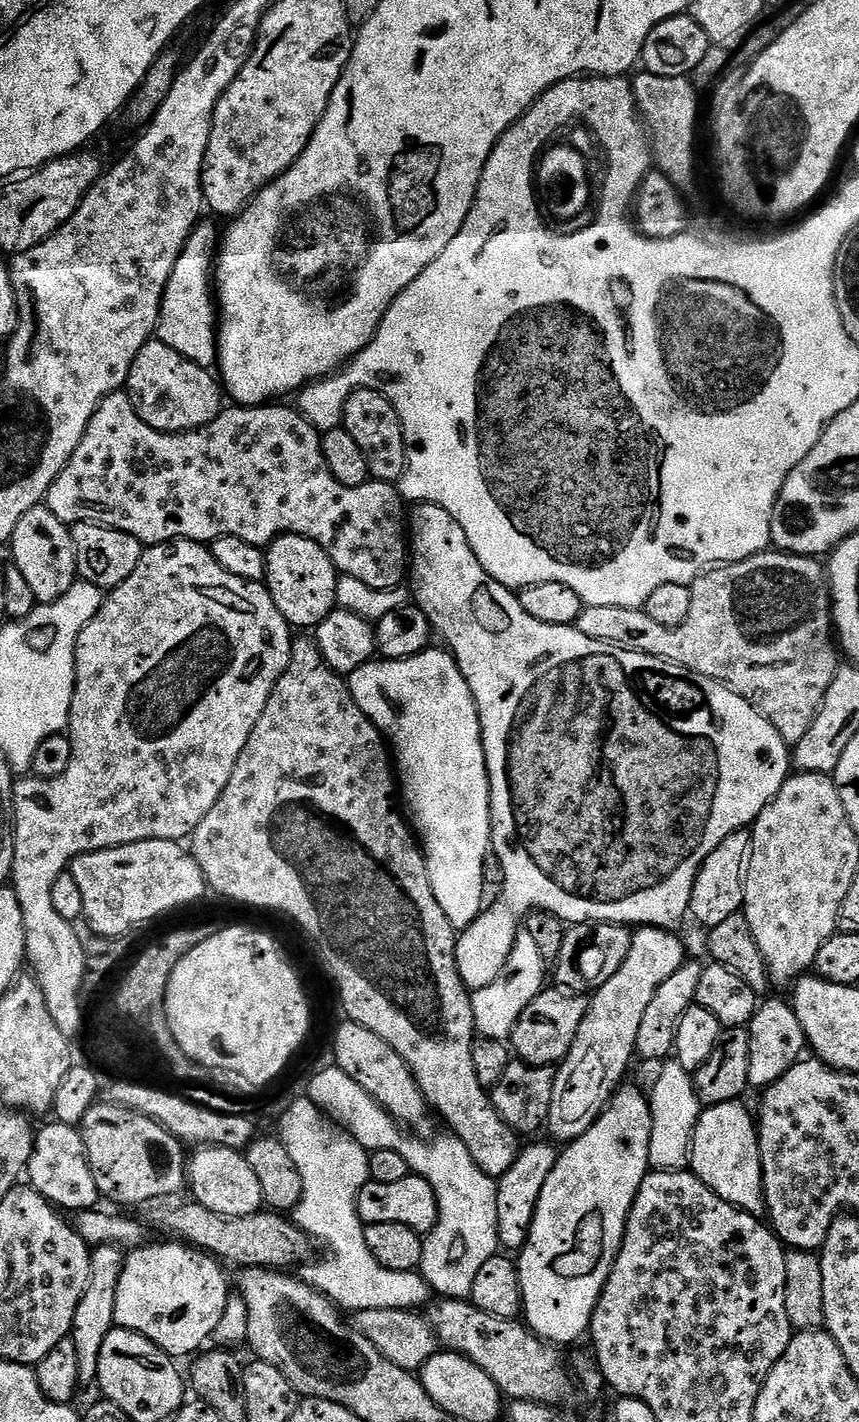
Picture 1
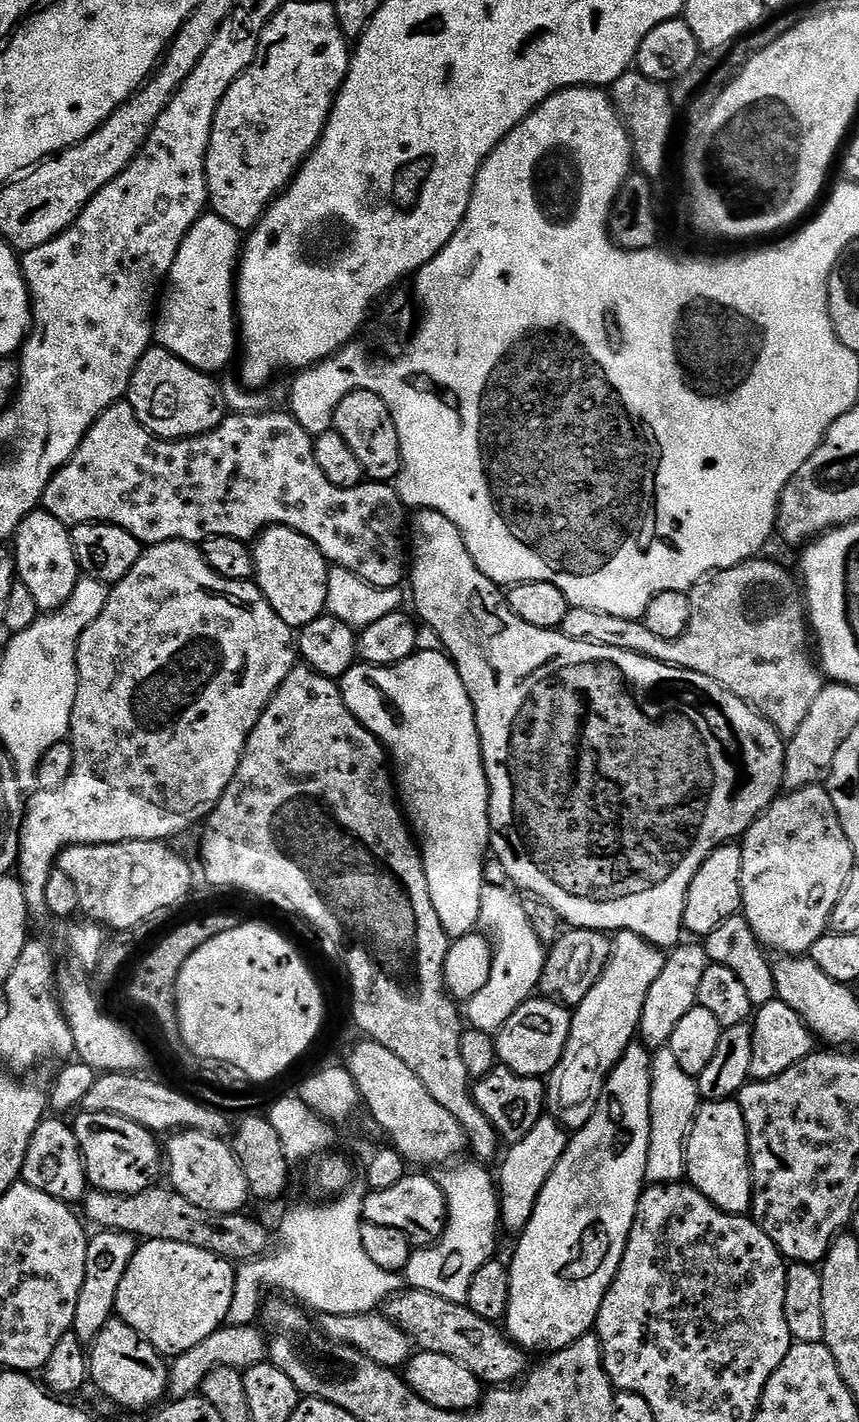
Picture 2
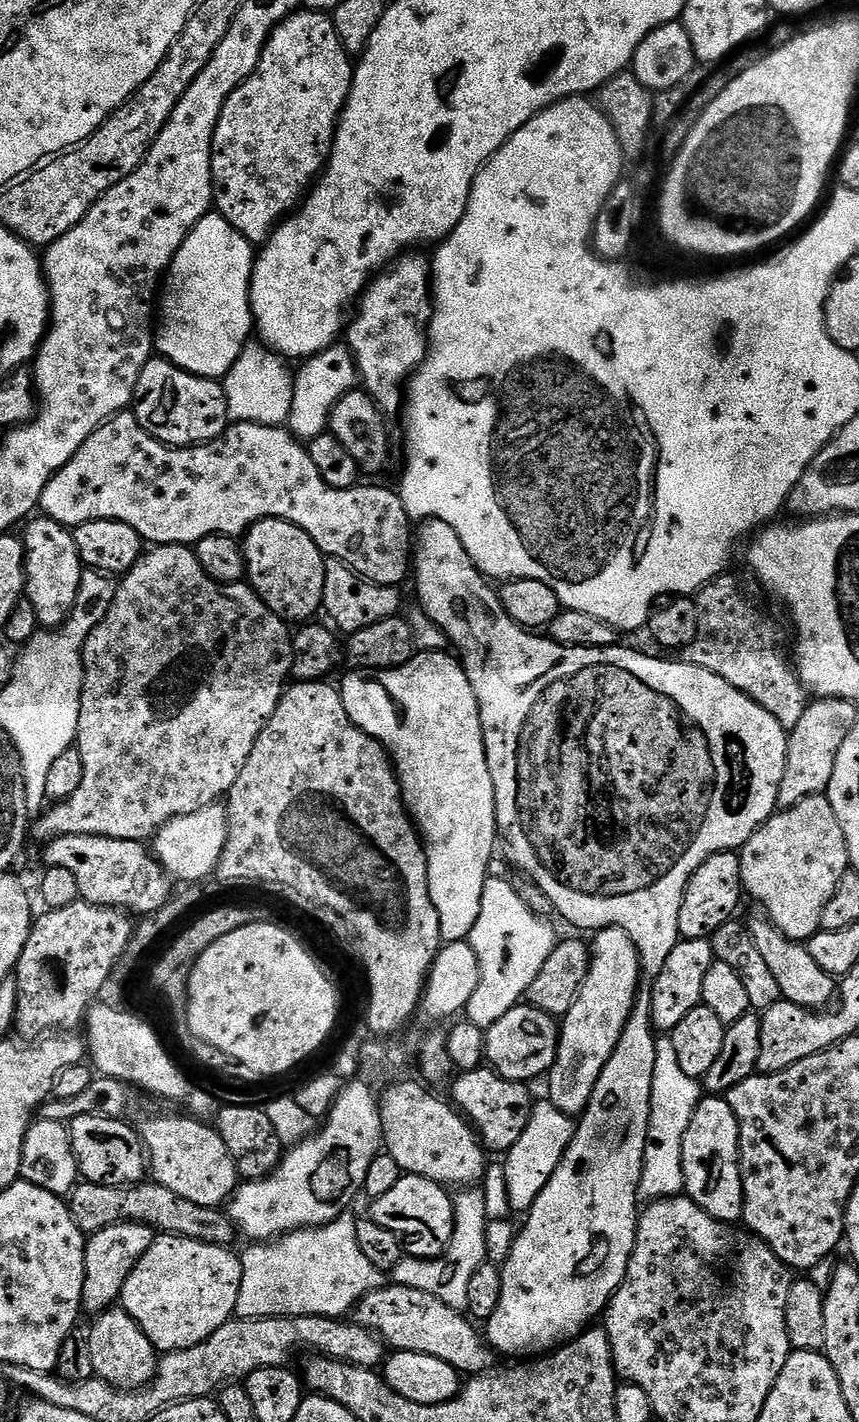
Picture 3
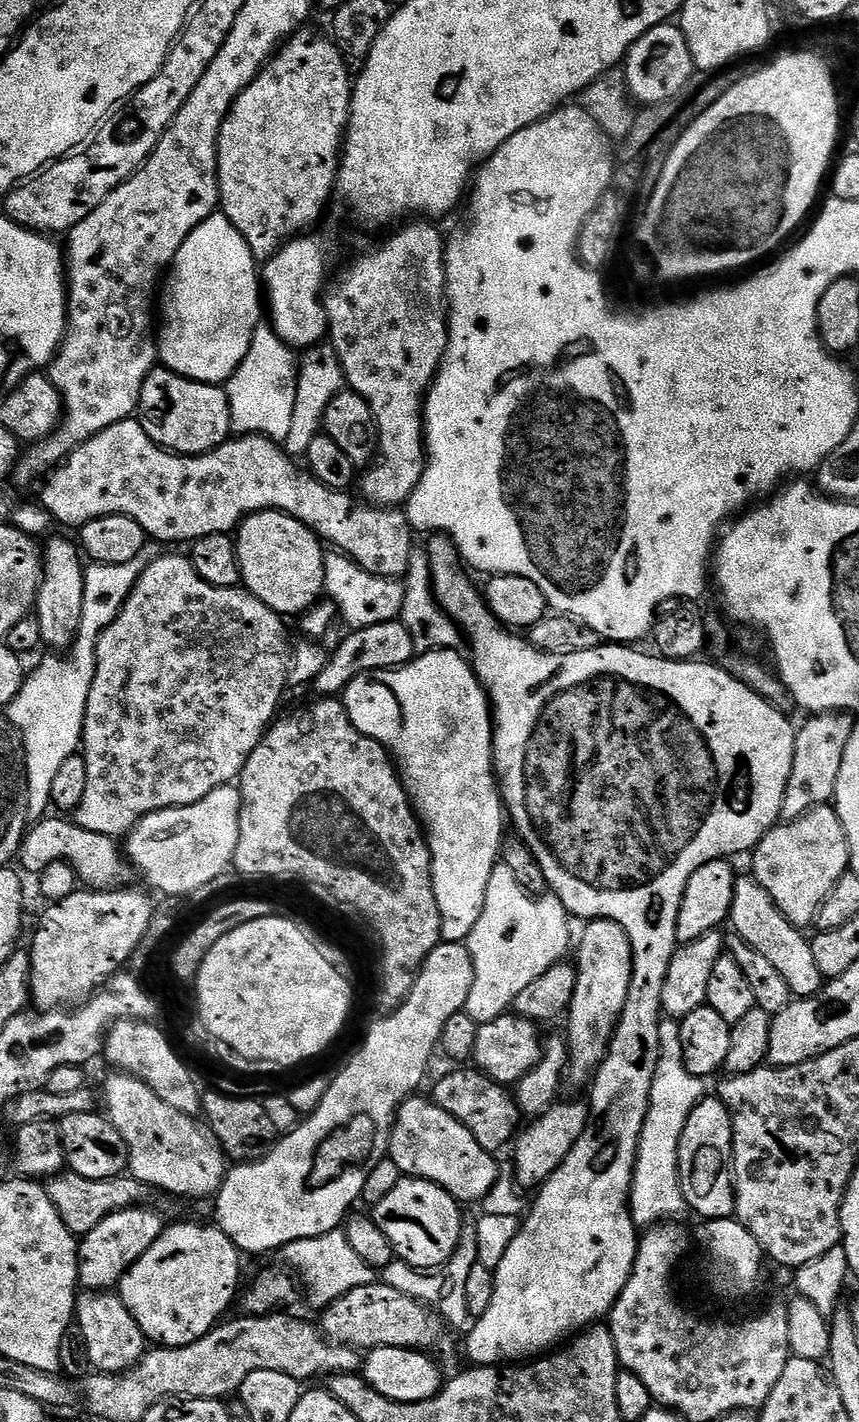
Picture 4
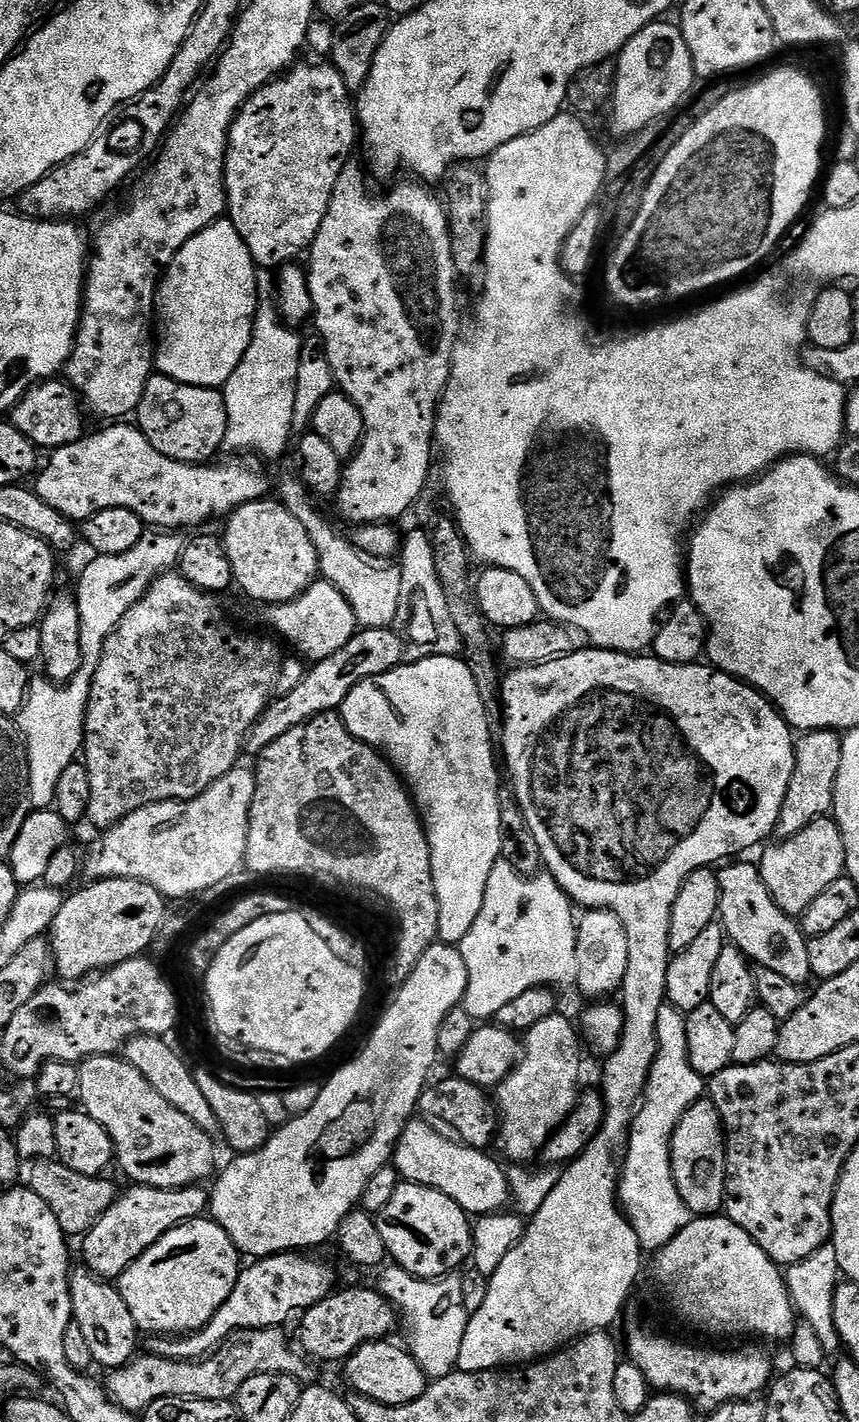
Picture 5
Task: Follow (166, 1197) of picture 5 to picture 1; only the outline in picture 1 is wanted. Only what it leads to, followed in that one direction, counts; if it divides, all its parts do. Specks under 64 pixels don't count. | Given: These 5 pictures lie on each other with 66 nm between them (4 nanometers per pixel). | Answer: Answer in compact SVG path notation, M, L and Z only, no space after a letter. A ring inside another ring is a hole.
M97 1244L91 1249L90 1282L86 1286L86 1294L82 1294L82 1302L78 1302L78 1310L74 1310L72 1335L74 1350L78 1350L78 1370L81 1385L96 1384L98 1374L98 1354L102 1354L102 1342L106 1342L106 1334L114 1327L114 1302L118 1302L118 1278L122 1278L125 1253L109 1244Z

